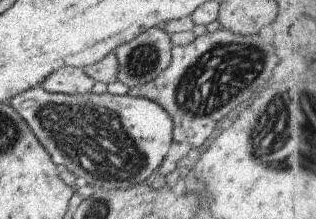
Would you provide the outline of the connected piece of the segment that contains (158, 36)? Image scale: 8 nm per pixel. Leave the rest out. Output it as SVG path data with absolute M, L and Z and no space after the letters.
M148 28L112 50L117 58L117 80L132 89L154 80L168 66L170 39L160 28Z

